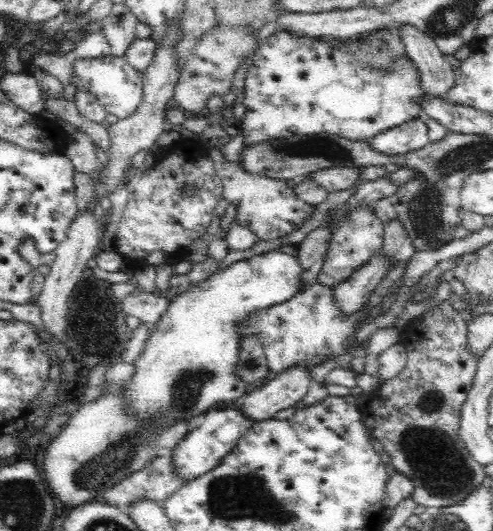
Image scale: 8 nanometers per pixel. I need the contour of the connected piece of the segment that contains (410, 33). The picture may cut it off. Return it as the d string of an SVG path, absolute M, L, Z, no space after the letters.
M413 25L400 27L400 35L406 46L406 56L413 61L419 73L419 85L429 97L441 97L455 86L454 67L445 61L444 54L437 48L428 34Z

